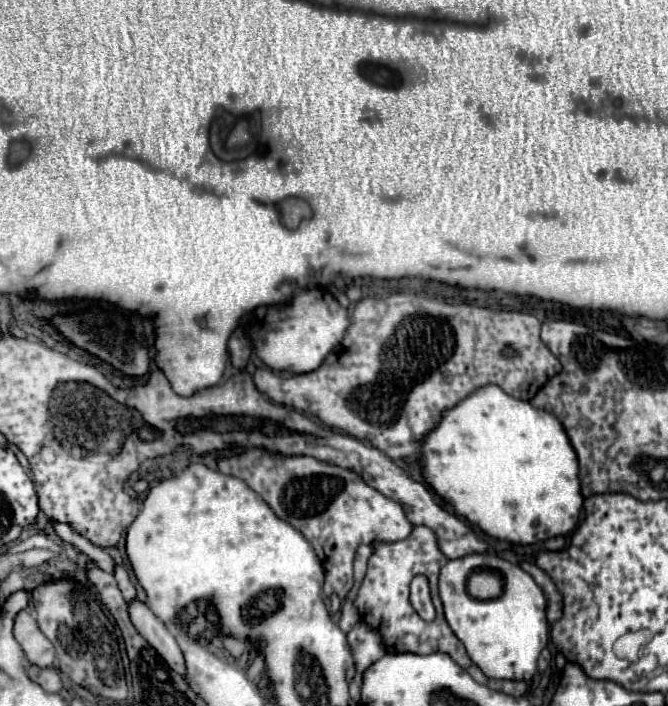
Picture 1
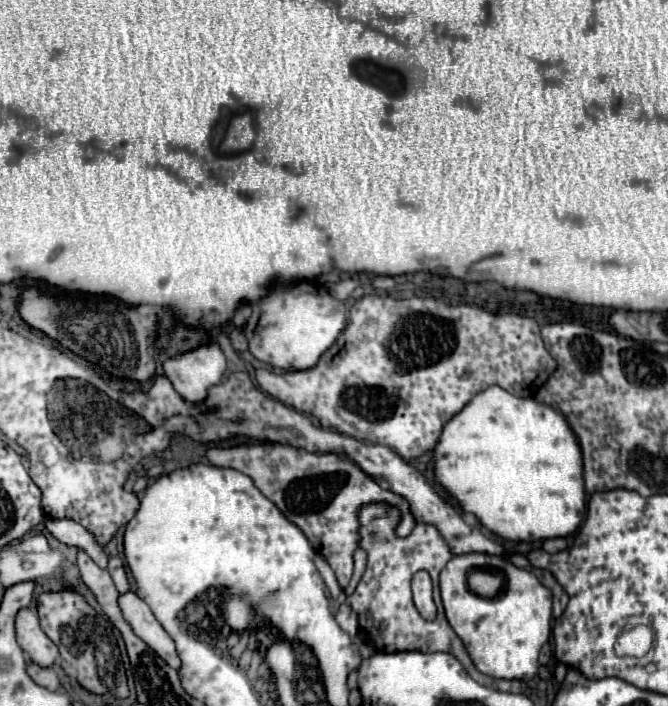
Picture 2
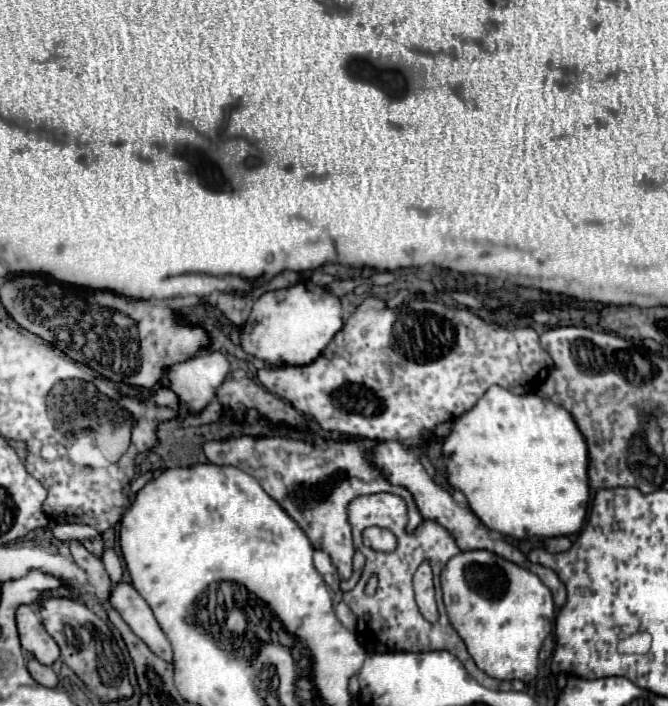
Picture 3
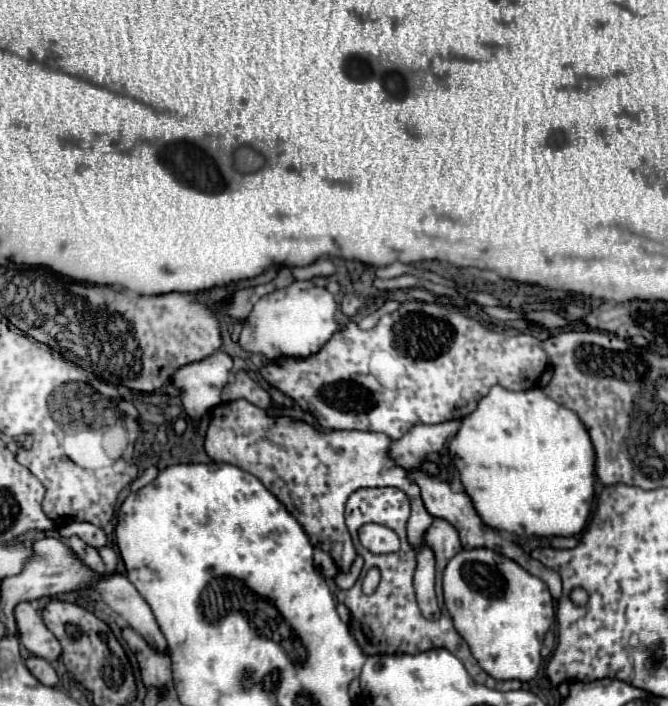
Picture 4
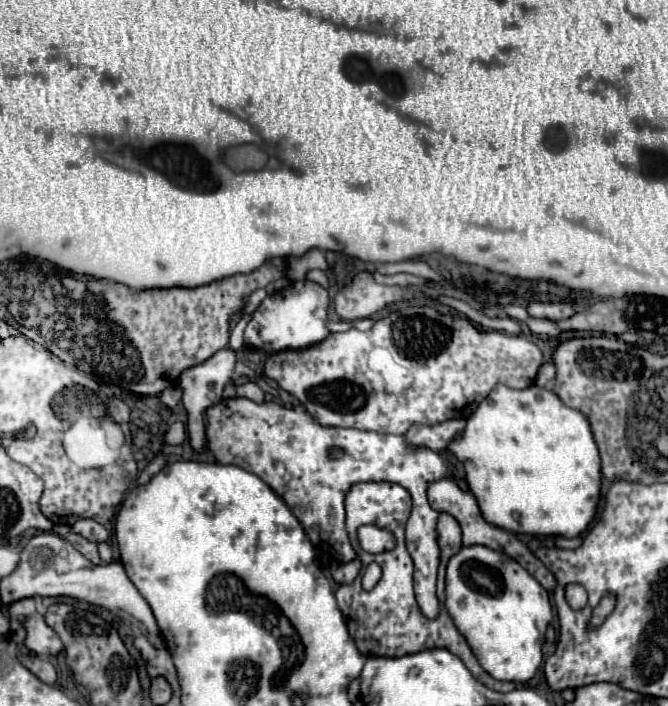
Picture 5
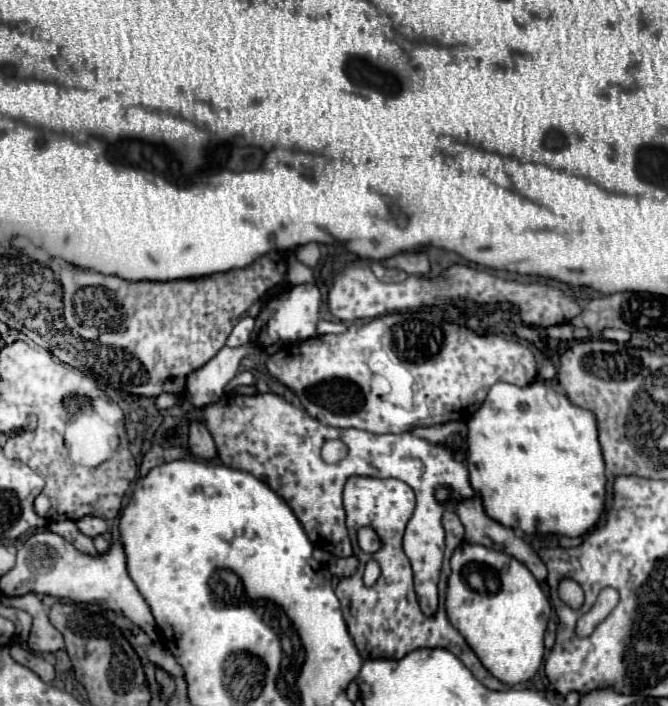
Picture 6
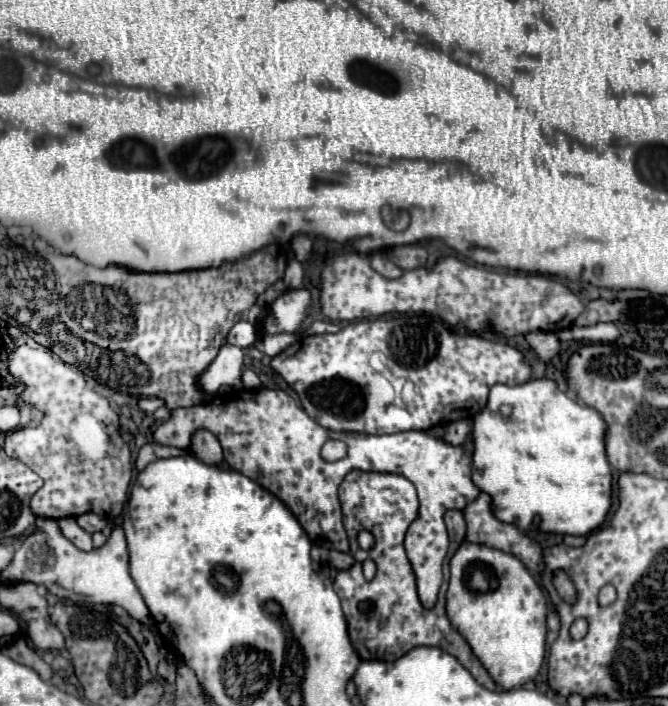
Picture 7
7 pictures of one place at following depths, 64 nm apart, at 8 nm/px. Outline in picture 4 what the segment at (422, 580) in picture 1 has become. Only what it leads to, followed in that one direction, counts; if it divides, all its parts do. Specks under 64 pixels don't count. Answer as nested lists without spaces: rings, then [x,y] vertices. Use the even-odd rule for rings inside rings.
[[[248,400],[222,402],[212,408],[210,426],[206,432],[204,448],[214,462],[234,464],[254,474],[300,522],[310,542],[328,552],[336,566],[348,572],[352,558],[352,538],[344,524],[344,504],[358,488],[368,486],[396,486],[404,490],[412,504],[408,520],[408,542],[416,550],[417,566],[413,585],[420,612],[424,618],[438,620],[440,608],[434,594],[436,560],[424,536],[434,520],[424,508],[420,488],[408,478],[408,470],[390,458],[392,438],[380,432],[360,430],[330,430],[322,432],[304,420],[290,416],[270,416],[266,410],[250,404]]]

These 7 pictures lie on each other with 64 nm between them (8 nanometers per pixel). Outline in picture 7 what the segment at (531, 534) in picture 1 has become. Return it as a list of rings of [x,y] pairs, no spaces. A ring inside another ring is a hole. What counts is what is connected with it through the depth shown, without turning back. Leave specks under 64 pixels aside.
[[[538,378],[538,380],[528,380],[520,386],[504,386],[504,384],[496,384],[490,388],[490,396],[488,396],[488,406],[474,418],[474,430],[472,430],[472,436],[474,436],[474,456],[472,456],[472,480],[474,484],[492,496],[492,506],[494,506],[494,512],[500,520],[508,522],[508,524],[516,524],[520,530],[542,530],[542,532],[554,532],[554,534],[572,535],[572,536],[588,536],[592,530],[596,530],[608,516],[610,512],[610,506],[612,506],[612,468],[608,464],[608,458],[606,458],[606,444],[604,444],[604,436],[606,436],[606,424],[604,424],[604,418],[594,410],[594,408],[588,408],[586,404],[580,404],[572,398],[568,398],[558,386],[554,380],[548,380],[548,378]],[[502,404],[510,404],[514,408],[514,414],[512,414],[512,420],[510,422],[504,422],[500,418],[500,412],[498,408]]]

